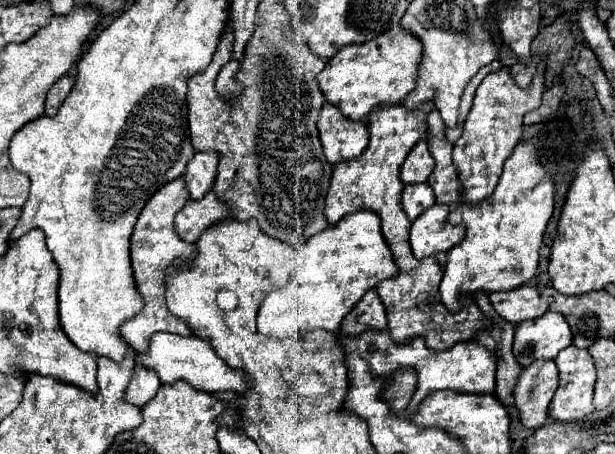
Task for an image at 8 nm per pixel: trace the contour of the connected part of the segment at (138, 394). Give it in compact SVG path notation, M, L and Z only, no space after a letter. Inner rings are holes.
M136 365L134 367L134 377L128 385L128 403L136 405L136 407L142 407L146 405L158 391L160 387L160 379L158 375L152 371L152 369L146 369L144 365Z

